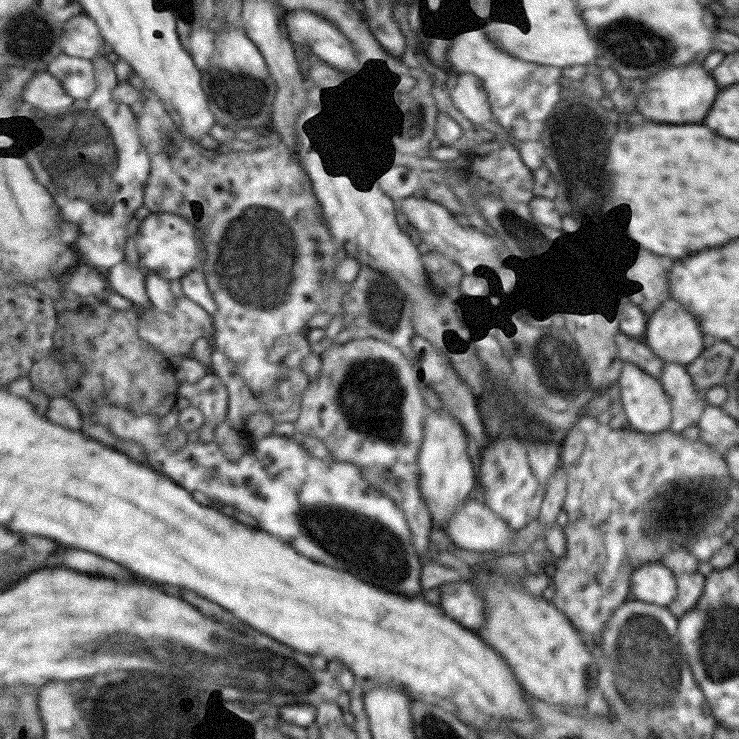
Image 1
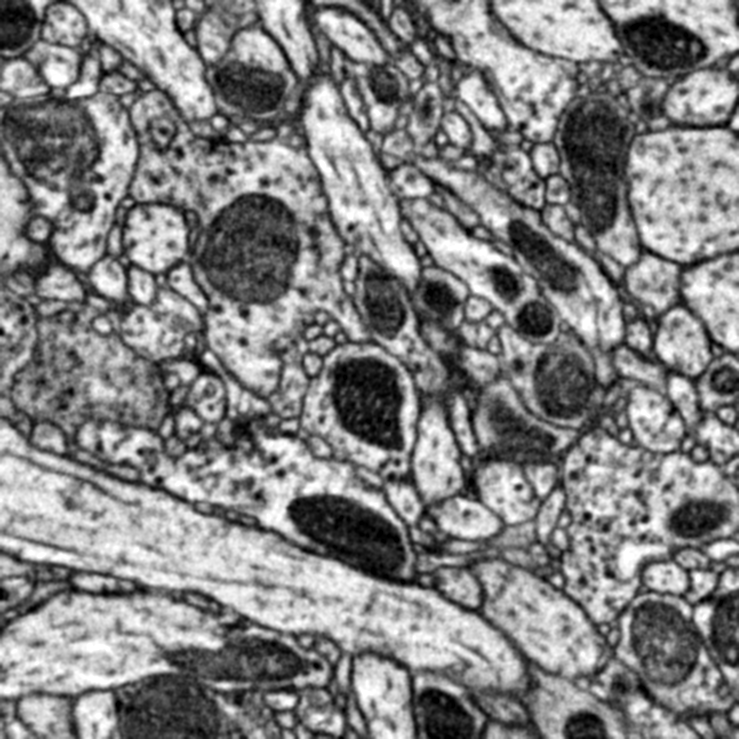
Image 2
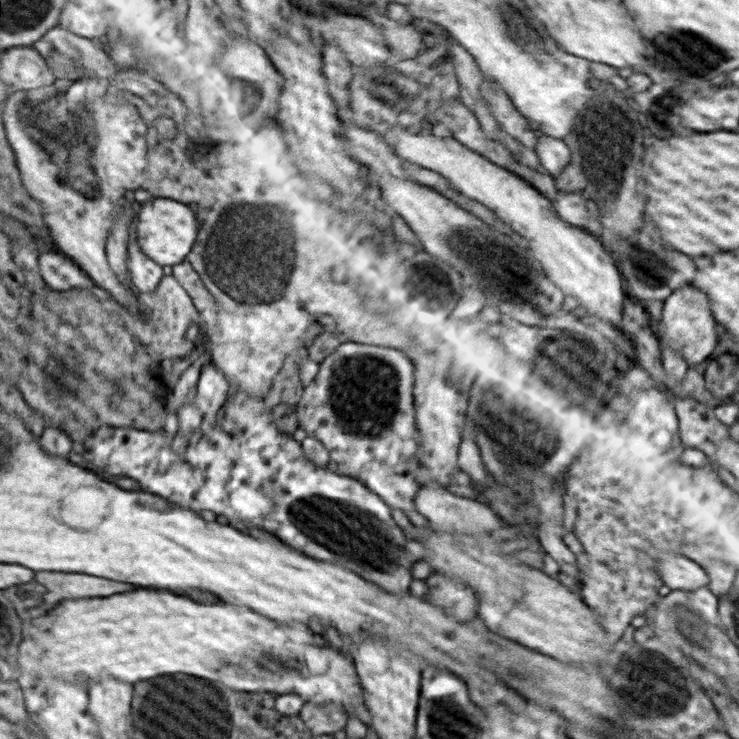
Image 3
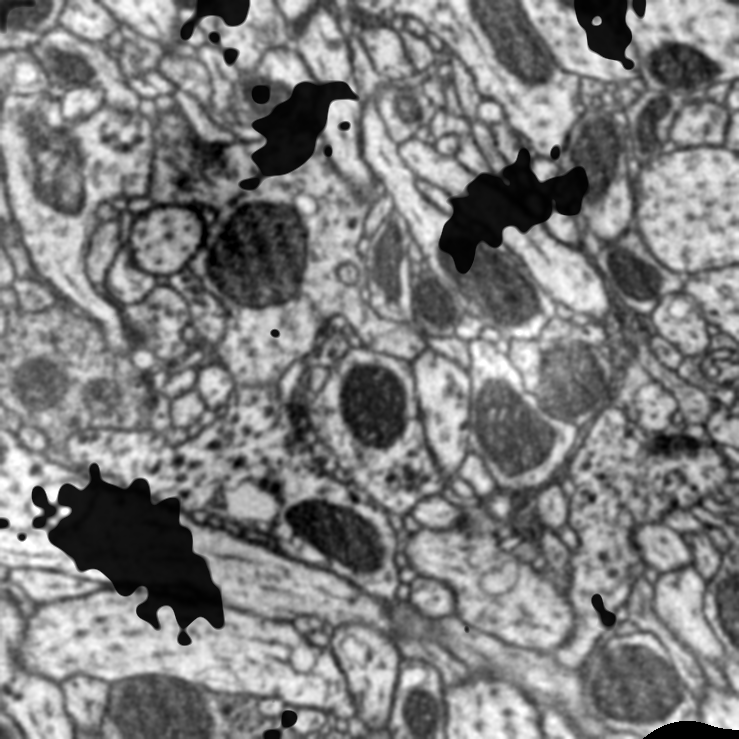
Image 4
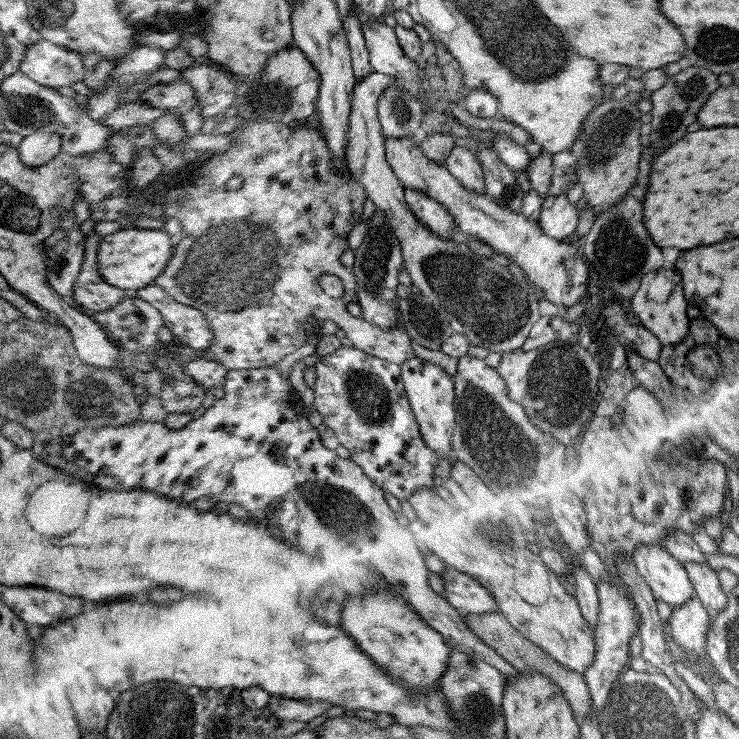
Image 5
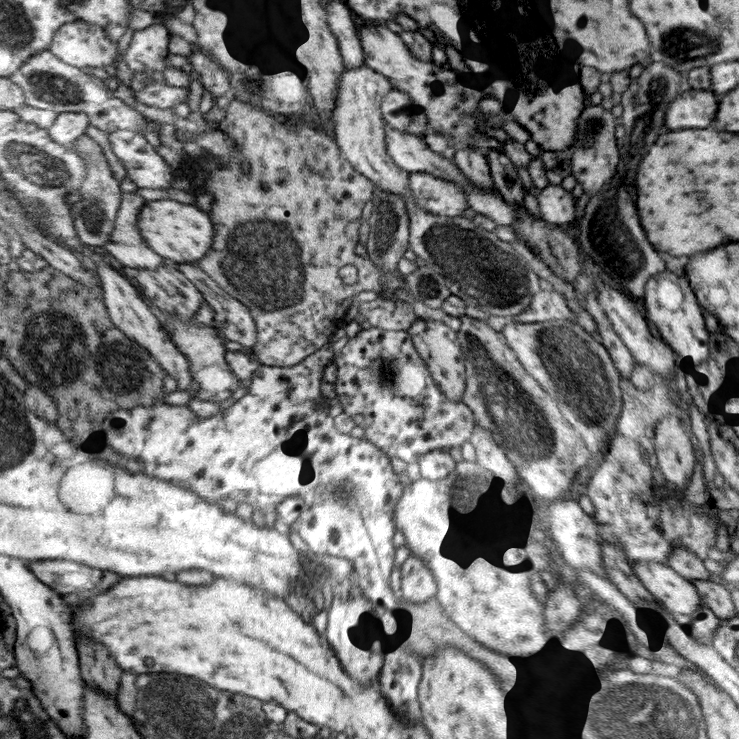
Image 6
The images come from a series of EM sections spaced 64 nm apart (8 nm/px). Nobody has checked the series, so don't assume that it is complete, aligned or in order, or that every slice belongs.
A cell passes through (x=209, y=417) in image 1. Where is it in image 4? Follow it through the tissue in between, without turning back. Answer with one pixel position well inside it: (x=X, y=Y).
(x=215, y=384)

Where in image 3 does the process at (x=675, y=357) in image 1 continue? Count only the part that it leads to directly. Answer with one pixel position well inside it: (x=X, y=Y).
(x=687, y=320)

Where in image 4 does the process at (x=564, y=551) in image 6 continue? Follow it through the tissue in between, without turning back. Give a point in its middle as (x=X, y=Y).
(x=555, y=509)

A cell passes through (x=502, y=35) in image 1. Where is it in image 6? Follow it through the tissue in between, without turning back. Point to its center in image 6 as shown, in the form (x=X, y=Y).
(x=596, y=28)

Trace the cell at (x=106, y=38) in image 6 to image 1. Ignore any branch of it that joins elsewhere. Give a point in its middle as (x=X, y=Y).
(x=81, y=37)

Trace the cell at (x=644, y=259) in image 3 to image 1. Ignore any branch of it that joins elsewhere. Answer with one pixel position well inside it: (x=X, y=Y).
(x=651, y=275)

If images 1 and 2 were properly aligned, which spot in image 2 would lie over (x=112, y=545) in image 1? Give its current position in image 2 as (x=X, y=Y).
(x=121, y=566)

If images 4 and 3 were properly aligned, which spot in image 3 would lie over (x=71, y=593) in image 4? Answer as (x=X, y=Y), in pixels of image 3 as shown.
(x=95, y=593)

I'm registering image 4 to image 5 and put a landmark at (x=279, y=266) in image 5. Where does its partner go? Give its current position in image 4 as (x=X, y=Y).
(x=304, y=255)

